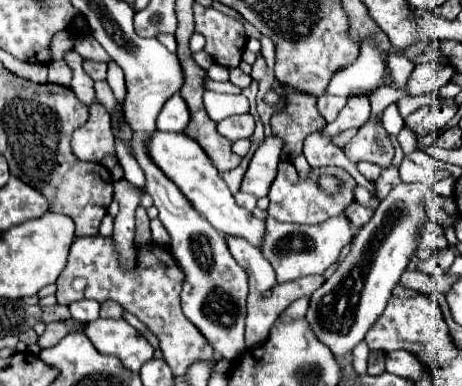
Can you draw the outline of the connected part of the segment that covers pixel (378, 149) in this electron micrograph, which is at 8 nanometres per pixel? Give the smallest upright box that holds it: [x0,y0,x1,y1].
[343,119,393,167]

